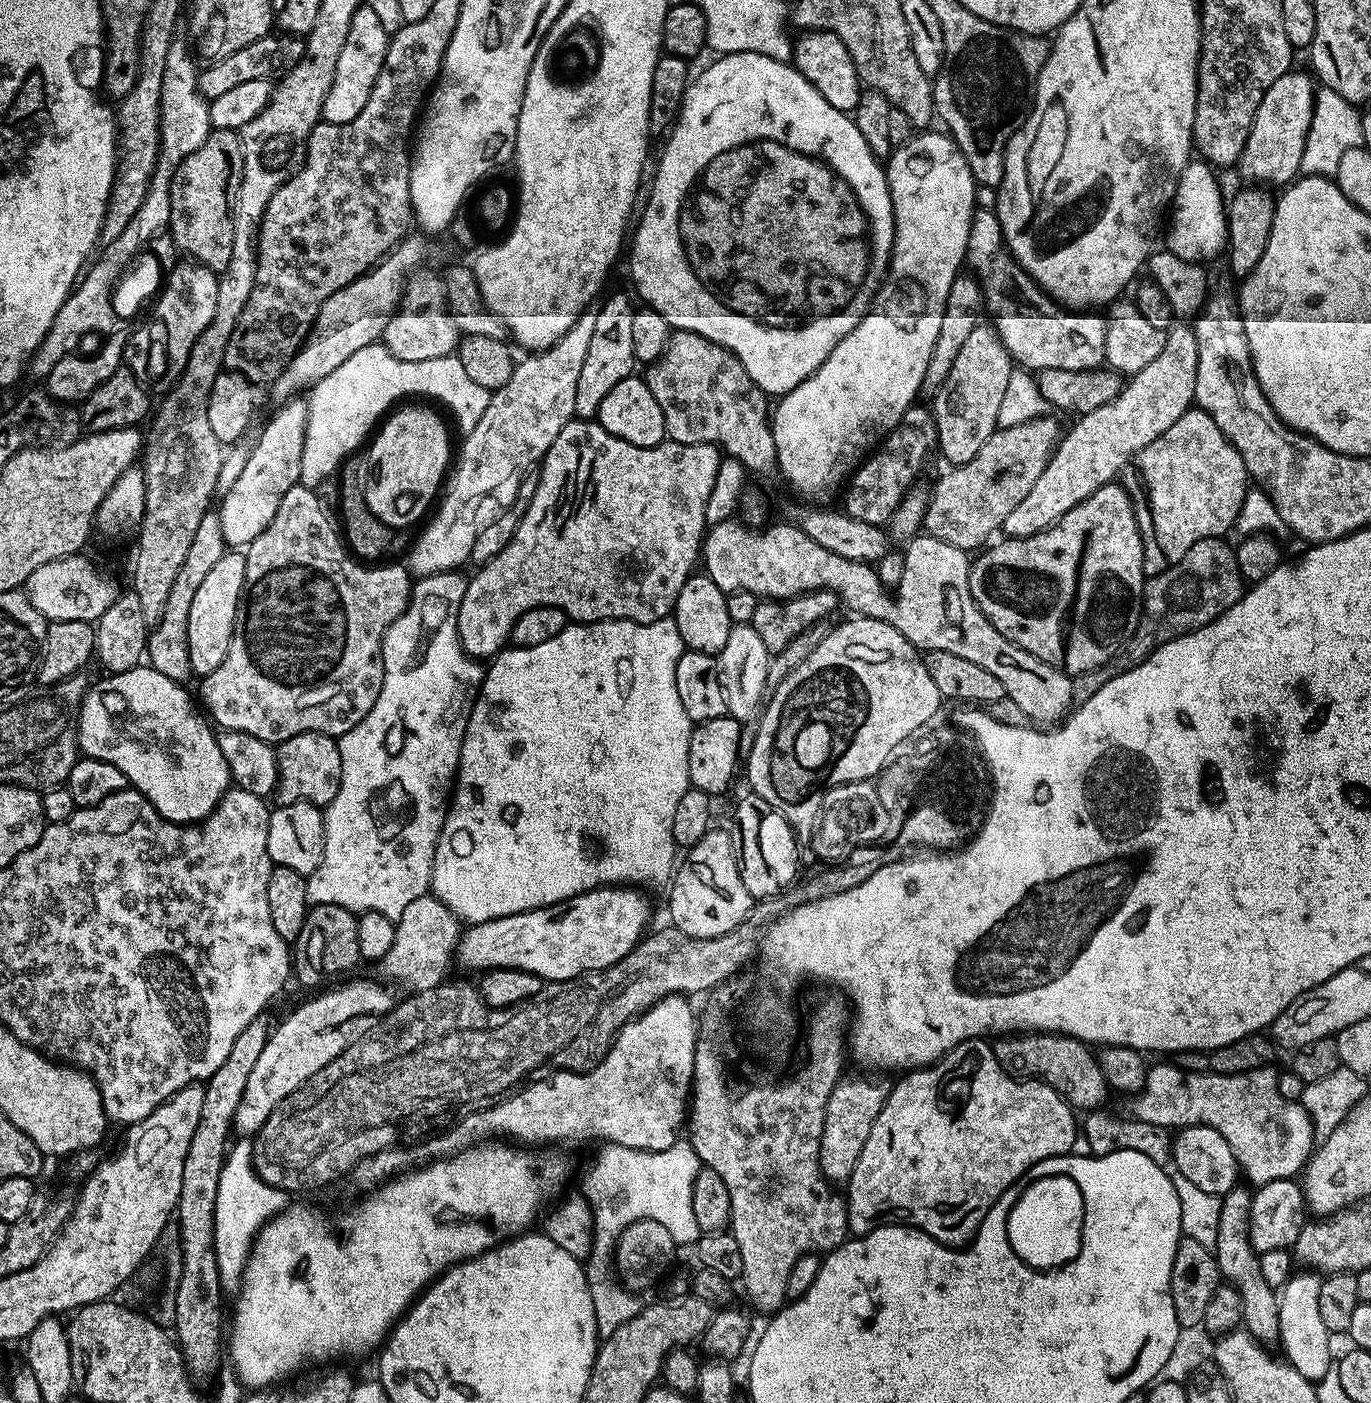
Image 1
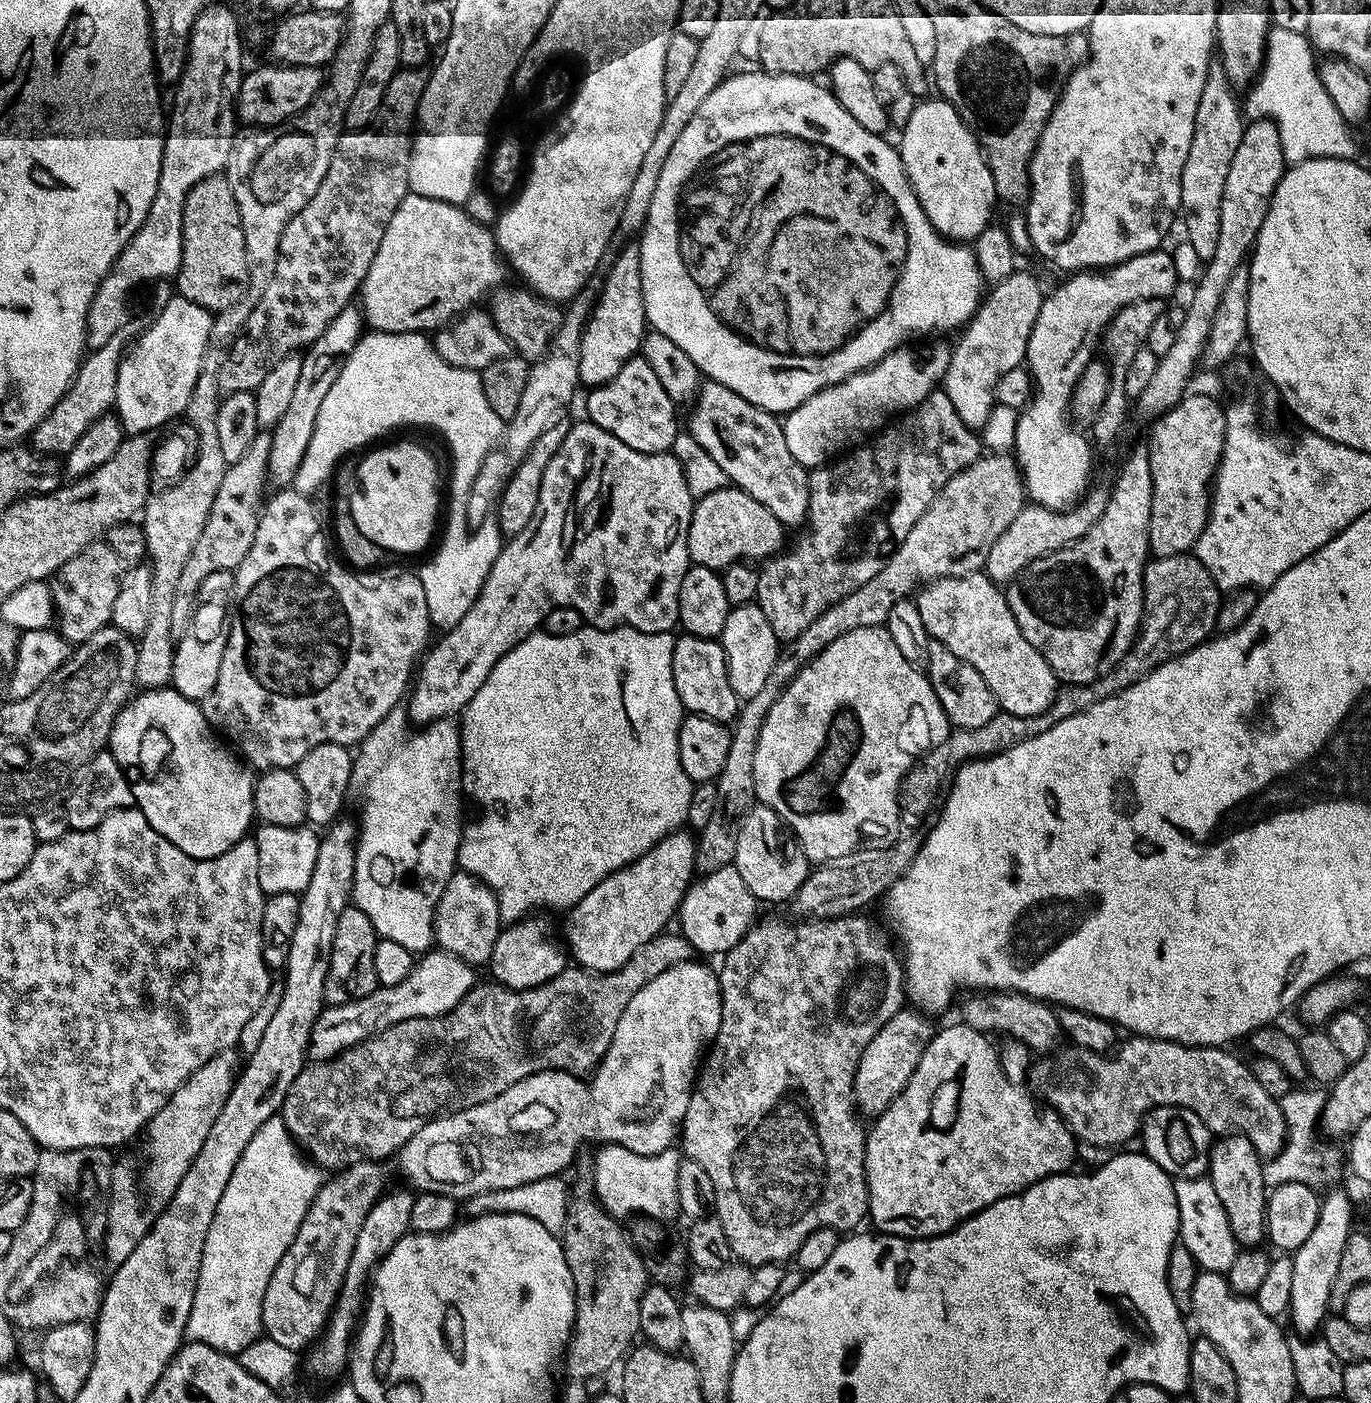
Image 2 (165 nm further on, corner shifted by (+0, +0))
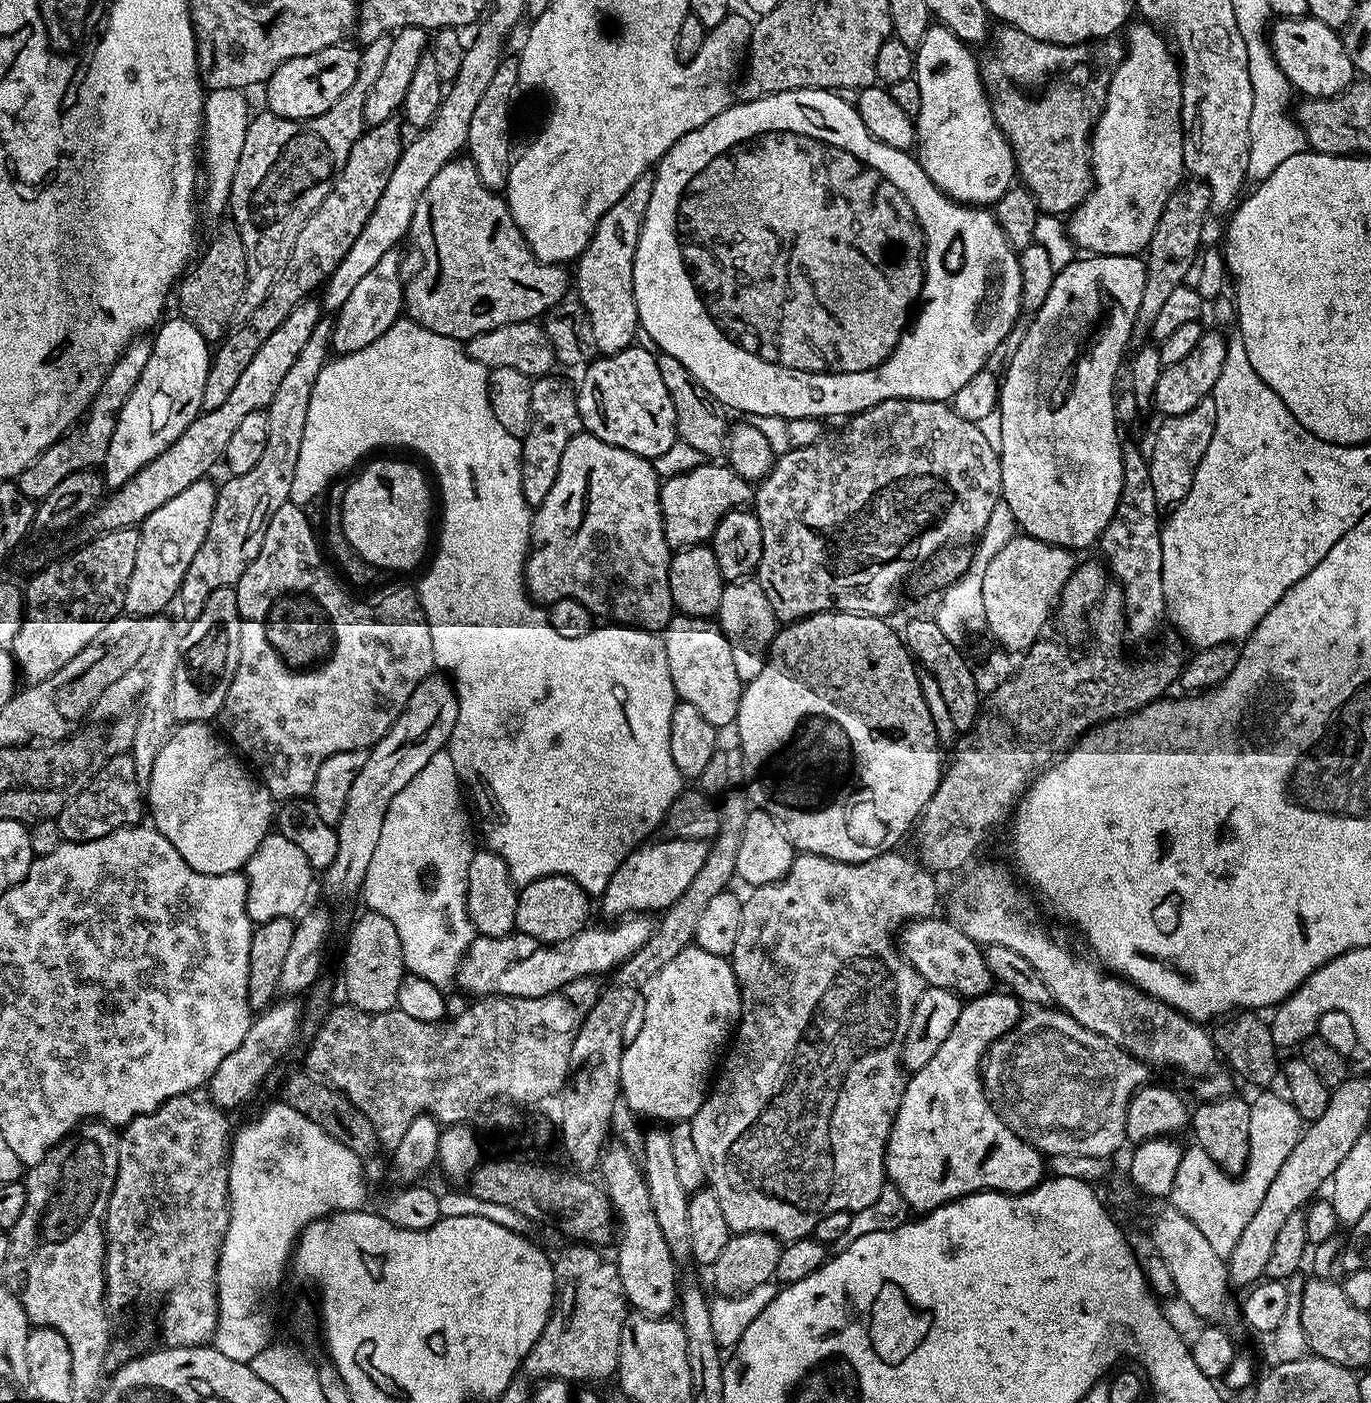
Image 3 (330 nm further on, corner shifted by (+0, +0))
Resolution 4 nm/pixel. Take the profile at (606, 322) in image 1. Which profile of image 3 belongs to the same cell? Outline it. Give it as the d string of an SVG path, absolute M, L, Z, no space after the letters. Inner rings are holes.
M652 170L643 172L634 181L634 186L602 214L586 250L574 264L574 292L580 295L578 302L590 318L590 334L594 334L596 351L606 356L633 347L636 332L638 336L640 319L634 298L634 258L655 181L656 173Z

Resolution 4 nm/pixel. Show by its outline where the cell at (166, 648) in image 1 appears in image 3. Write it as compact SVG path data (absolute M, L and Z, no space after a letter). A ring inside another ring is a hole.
M321 318L318 326L314 326L314 334L310 334L306 346L298 353L294 366L282 377L274 402L270 402L266 410L270 431L258 466L246 474L229 475L228 481L219 485L210 530L206 530L206 538L186 570L186 578L182 578L178 605L185 621L194 621L202 614L206 598L210 598L214 590L231 588L240 581L242 574L246 574L246 566L250 566L250 562L258 558L258 550L262 550L262 538L266 538L266 526L274 510L289 503L290 485L294 482L294 470L298 470L298 453L306 430L306 410L310 410L310 394L314 394L318 374L329 363L331 346L332 320Z

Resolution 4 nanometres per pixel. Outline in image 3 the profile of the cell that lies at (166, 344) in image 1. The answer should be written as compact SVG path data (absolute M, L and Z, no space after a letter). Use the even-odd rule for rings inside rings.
M165 319L155 329L150 362L146 362L142 378L138 378L134 390L130 390L116 419L114 438L110 438L110 450L102 465L104 483L109 489L121 488L123 484L130 482L130 478L134 478L134 474L138 474L138 470L142 470L142 466L154 462L154 458L158 458L162 450L169 448L178 438L182 438L182 430L186 430L186 426L190 426L190 422L194 422L202 411L202 389L206 386L206 374L212 365L210 341L202 338L202 334L198 334L198 330L189 320L175 319Z

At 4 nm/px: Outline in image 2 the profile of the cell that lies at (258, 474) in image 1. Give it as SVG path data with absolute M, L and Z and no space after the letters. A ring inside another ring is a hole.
M349 306L322 330L322 334L312 344L309 344L301 358L302 370L299 371L298 383L291 398L286 414L271 429L272 442L270 446L270 462L268 463L268 478L273 485L288 486L298 474L298 466L302 466L302 458L306 458L306 446L310 446L310 438L314 434L314 426L318 422L318 409L326 399L330 386L334 386L338 374L342 374L342 366L350 358L354 346L360 337L365 335L366 325L364 314L359 307Z

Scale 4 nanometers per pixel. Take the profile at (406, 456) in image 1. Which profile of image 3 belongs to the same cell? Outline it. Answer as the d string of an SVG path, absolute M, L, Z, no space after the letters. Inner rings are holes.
M371 460L363 465L365 468L344 488L344 533L350 546L354 546L354 550L358 550L358 554L362 554L362 558L366 558L366 562L370 562L373 568L404 572L423 558L424 549L428 546L428 527L432 524L434 492L433 489L432 492L428 489L427 478L414 465L407 464L404 460Z

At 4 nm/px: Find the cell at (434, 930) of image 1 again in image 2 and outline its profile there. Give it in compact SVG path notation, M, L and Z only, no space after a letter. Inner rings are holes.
M463 870L453 872L450 882L446 882L446 890L442 890L442 898L438 898L434 918L435 943L470 965L484 966L490 958L490 950L494 950L494 942L498 942L501 927L498 898L483 880Z

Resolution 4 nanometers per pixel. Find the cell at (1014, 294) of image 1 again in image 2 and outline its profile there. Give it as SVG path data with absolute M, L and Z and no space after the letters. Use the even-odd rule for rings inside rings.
M1139 300L1123 308L1104 330L1102 352L1105 352L1103 355L1112 374L1112 385L1106 394L1106 402L1098 418L1090 426L1090 436L1097 449L1112 448L1120 440L1120 431L1124 428L1124 419L1128 416L1128 405L1130 405L1130 399L1123 390L1127 370L1134 362L1135 355L1147 345L1150 328L1154 326L1154 322L1164 312L1165 307L1164 300Z

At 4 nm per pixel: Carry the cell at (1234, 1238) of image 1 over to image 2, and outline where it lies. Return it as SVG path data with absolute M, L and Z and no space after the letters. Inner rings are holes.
M1224 1134L1213 1143L1206 1179L1218 1193L1218 1202L1222 1202L1222 1210L1226 1210L1226 1218L1234 1230L1237 1244L1246 1248L1263 1245L1266 1240L1264 1223L1270 1184L1264 1181L1264 1164L1265 1161L1254 1150L1254 1142L1250 1142L1250 1138Z

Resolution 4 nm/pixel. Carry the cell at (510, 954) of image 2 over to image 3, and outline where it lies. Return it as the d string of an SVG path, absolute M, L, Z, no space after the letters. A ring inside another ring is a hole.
M543 876L523 885L516 897L515 931L534 938L537 944L561 944L589 927L594 912L593 897L568 876Z

